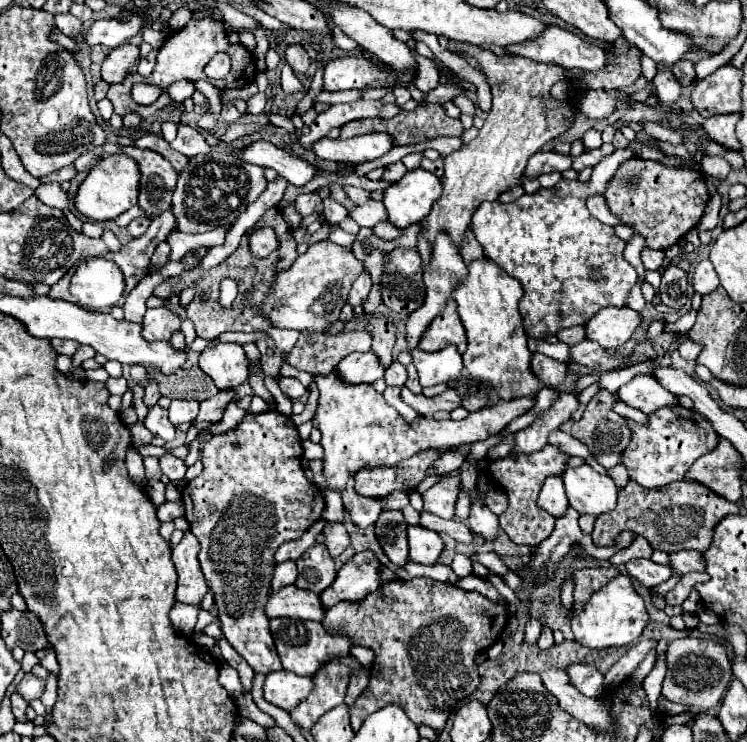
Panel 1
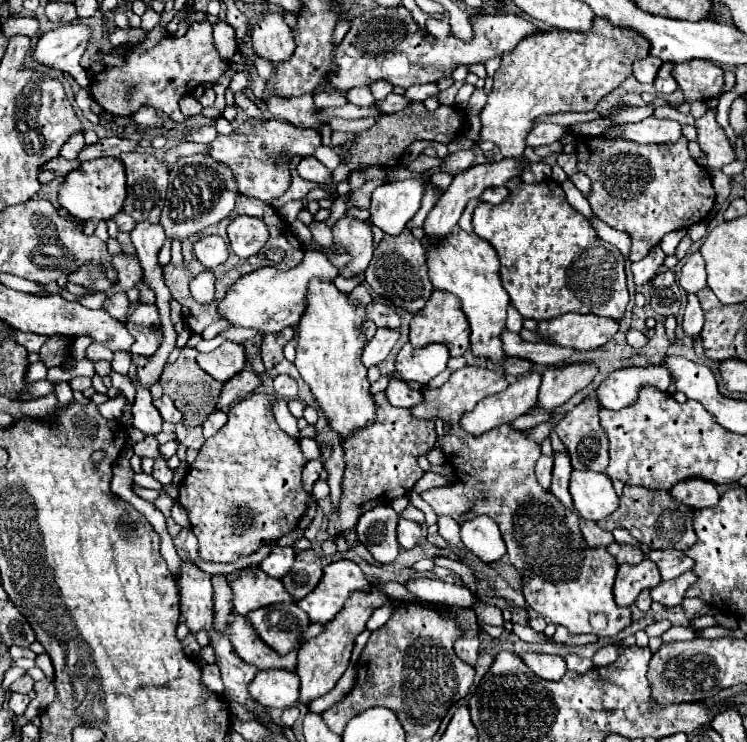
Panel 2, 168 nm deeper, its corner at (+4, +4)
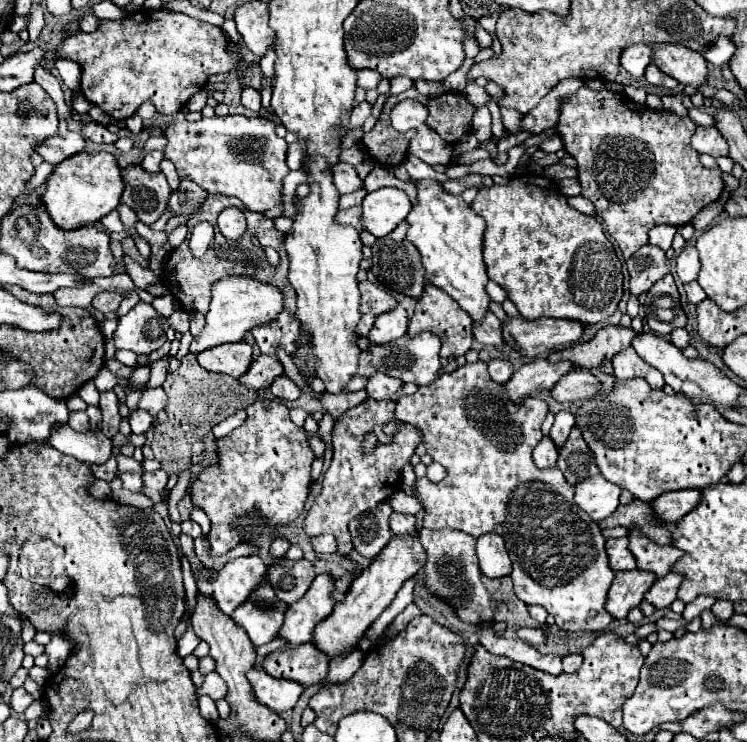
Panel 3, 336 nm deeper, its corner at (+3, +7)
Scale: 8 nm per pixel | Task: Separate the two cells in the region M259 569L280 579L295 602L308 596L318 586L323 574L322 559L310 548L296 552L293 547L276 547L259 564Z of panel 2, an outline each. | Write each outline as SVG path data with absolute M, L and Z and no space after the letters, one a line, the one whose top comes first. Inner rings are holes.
M276 547L269 555L259 564L259 569L264 571L275 579L282 579L286 573L292 570L294 565L296 551L293 547Z
M314 549L297 551L292 570L281 581L295 602L309 595L318 586L323 574L322 559Z

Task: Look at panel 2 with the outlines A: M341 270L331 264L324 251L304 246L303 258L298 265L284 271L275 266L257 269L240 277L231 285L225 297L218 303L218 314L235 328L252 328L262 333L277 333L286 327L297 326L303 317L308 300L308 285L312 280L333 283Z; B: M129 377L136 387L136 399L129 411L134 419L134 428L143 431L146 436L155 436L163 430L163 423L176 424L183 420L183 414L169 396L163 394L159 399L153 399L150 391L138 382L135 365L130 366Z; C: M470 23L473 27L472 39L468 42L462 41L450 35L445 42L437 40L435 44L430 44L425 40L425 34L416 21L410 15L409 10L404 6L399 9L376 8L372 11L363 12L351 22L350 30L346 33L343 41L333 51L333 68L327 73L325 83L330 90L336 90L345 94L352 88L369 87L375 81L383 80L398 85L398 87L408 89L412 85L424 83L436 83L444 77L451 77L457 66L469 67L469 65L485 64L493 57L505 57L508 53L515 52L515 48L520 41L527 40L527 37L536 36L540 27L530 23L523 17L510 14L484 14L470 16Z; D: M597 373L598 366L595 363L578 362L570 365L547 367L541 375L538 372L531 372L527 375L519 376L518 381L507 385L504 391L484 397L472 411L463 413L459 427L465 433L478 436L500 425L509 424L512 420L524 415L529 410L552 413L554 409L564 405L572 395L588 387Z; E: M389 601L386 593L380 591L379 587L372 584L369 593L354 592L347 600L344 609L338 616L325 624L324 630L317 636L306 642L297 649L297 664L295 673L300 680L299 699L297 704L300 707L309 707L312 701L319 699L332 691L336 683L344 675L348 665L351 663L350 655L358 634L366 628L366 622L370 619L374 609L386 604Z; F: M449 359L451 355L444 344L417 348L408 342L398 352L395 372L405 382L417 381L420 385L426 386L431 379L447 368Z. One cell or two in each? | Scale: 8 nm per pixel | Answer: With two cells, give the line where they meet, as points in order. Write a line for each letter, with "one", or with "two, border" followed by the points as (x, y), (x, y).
A: one
B: two, border (153, 399), (153, 405), (164, 422)
C: one
D: two, border (541, 375), (536, 400), (532, 404), (531, 409)
E: one
F: one

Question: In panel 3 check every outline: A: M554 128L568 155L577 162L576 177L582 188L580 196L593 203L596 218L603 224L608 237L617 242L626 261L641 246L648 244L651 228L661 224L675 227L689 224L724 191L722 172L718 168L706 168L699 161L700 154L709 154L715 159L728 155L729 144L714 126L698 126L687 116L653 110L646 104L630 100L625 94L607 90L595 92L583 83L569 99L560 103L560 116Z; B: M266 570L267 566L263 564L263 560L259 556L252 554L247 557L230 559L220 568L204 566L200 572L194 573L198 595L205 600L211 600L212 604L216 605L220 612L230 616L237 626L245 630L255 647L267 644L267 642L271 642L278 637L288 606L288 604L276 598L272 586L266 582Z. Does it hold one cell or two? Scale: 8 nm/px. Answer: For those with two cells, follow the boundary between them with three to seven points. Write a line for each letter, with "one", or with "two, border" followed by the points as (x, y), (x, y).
A: two, border (697, 125), (689, 138), (689, 144), (699, 154)
B: two, border (265, 581), (260, 580), (230, 615)

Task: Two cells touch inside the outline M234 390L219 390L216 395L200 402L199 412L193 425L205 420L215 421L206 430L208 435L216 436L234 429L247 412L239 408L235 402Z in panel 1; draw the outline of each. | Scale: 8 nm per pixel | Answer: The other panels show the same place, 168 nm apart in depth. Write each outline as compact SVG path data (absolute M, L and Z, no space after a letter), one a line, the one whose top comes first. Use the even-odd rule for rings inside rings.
M219 390L216 395L205 399L200 402L199 412L196 420L194 420L193 425L197 425L198 422L208 421L218 421L223 417L224 409L226 406L235 401L234 390Z
M231 401L224 409L223 417L215 421L213 425L210 425L206 430L208 435L216 436L219 434L224 434L226 431L230 429L234 429L240 421L244 418L247 412L245 409L239 408L235 403L235 401Z

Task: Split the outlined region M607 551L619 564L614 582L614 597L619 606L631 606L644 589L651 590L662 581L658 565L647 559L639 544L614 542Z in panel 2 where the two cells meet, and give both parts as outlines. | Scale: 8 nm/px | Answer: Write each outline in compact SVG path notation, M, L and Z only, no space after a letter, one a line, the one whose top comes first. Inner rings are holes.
M618 542L611 543L607 548L608 553L616 559L618 564L636 565L645 559L639 544L636 545L619 545Z
M642 559L636 565L619 564L614 582L614 597L619 606L631 606L644 589L652 589L662 581L658 565Z

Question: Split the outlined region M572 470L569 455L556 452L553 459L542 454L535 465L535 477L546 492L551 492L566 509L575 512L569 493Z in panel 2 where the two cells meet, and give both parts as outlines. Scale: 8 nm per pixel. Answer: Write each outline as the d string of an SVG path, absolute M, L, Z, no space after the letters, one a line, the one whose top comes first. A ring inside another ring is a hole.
M556 452L550 492L559 499L566 509L575 512L572 496L569 493L569 482L572 465L569 455Z
M543 454L535 465L535 477L546 492L550 492L553 468L553 458Z

